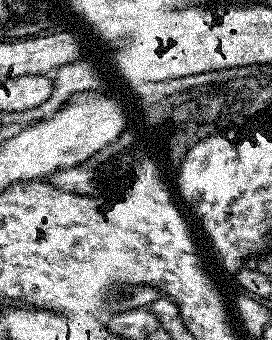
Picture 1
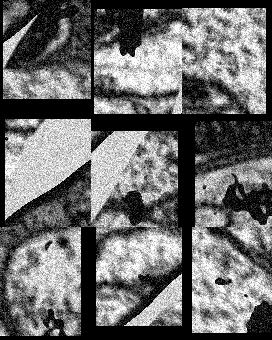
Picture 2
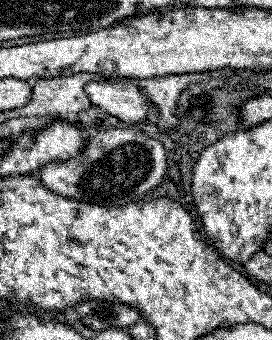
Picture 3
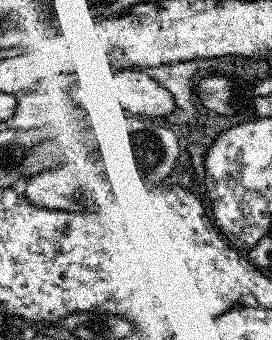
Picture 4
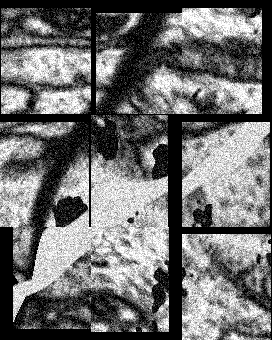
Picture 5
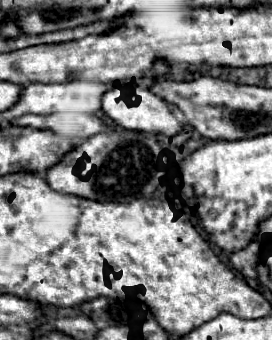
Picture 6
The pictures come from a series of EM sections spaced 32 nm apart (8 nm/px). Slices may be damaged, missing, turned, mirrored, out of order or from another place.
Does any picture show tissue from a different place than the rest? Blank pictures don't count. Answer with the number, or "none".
none

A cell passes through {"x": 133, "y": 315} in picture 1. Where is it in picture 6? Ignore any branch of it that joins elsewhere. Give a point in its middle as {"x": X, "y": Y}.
{"x": 118, "y": 339}

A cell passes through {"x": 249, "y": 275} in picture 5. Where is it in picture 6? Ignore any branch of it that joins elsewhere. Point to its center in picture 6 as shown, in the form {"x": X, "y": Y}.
{"x": 245, "y": 260}

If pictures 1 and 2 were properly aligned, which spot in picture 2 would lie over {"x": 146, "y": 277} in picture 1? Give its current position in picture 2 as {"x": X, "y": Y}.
{"x": 216, "y": 79}

